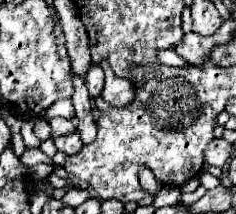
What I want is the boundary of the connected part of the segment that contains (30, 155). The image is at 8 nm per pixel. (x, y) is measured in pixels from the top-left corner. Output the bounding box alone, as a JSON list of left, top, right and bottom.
[20,150,56,168]

